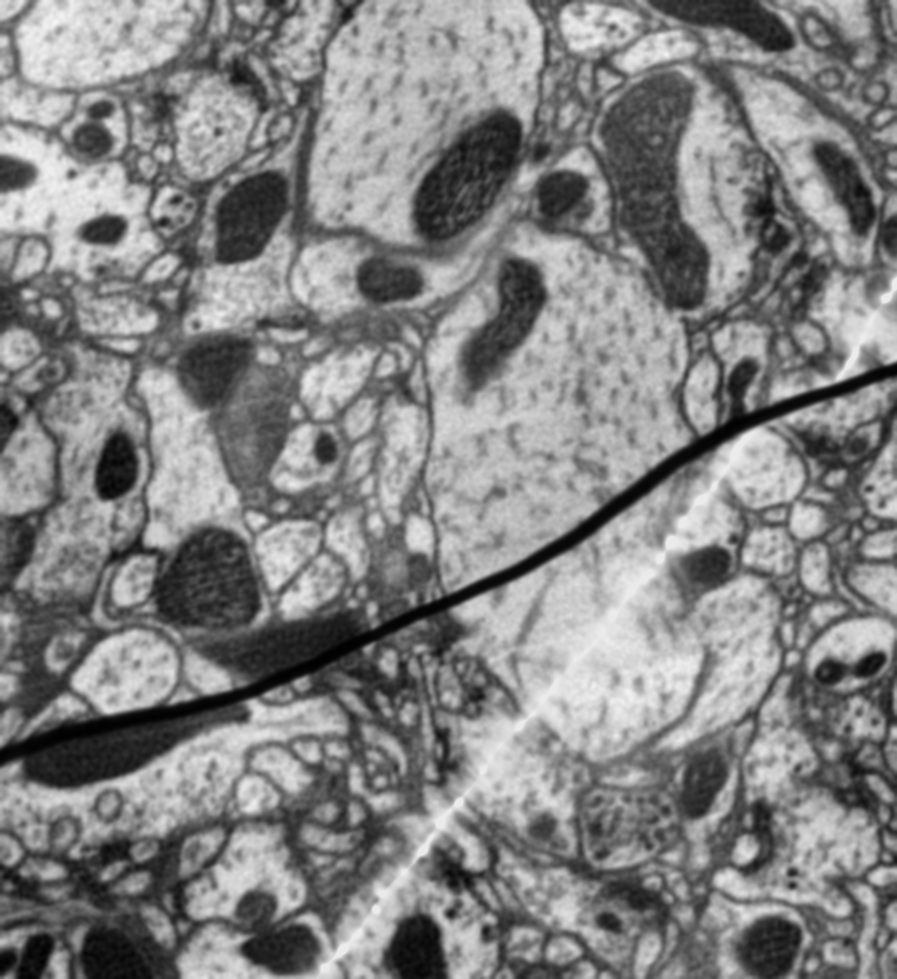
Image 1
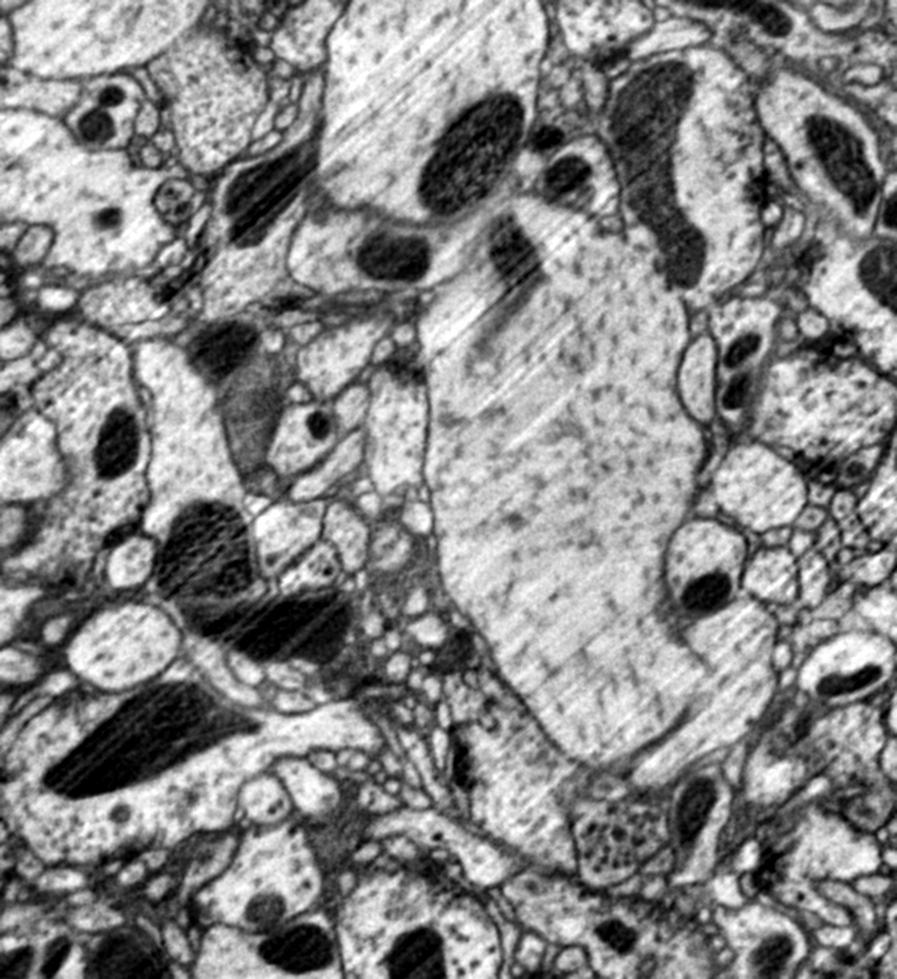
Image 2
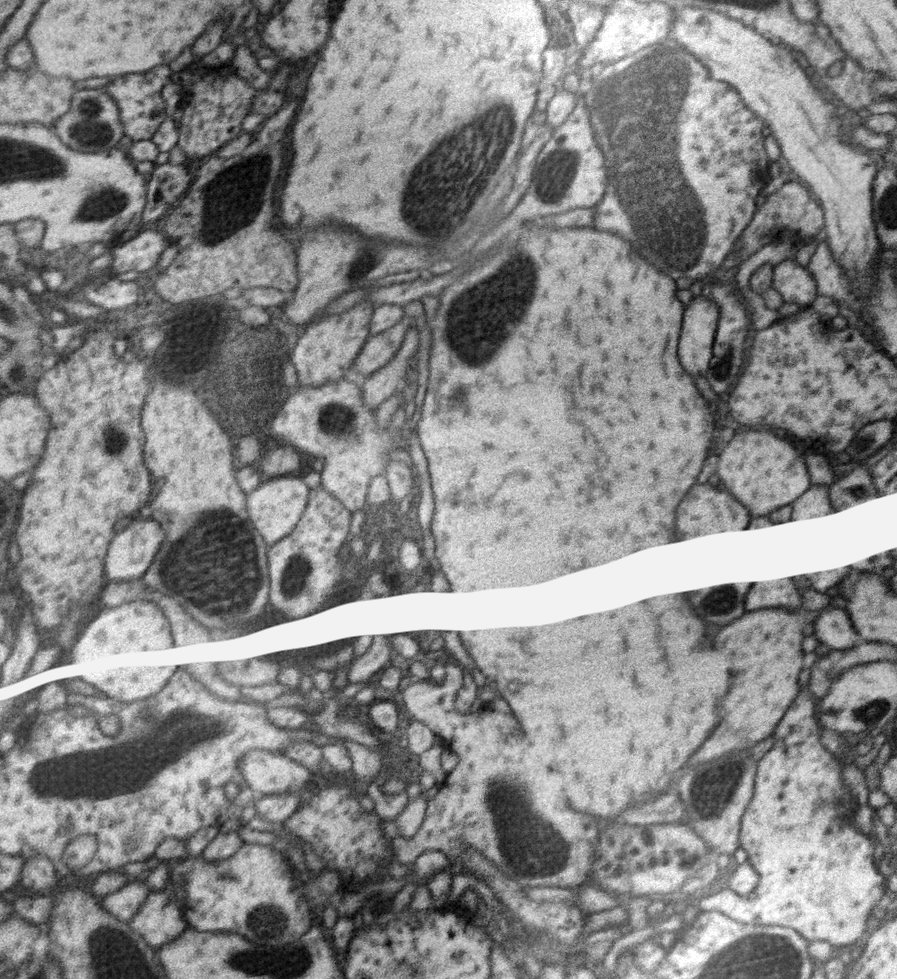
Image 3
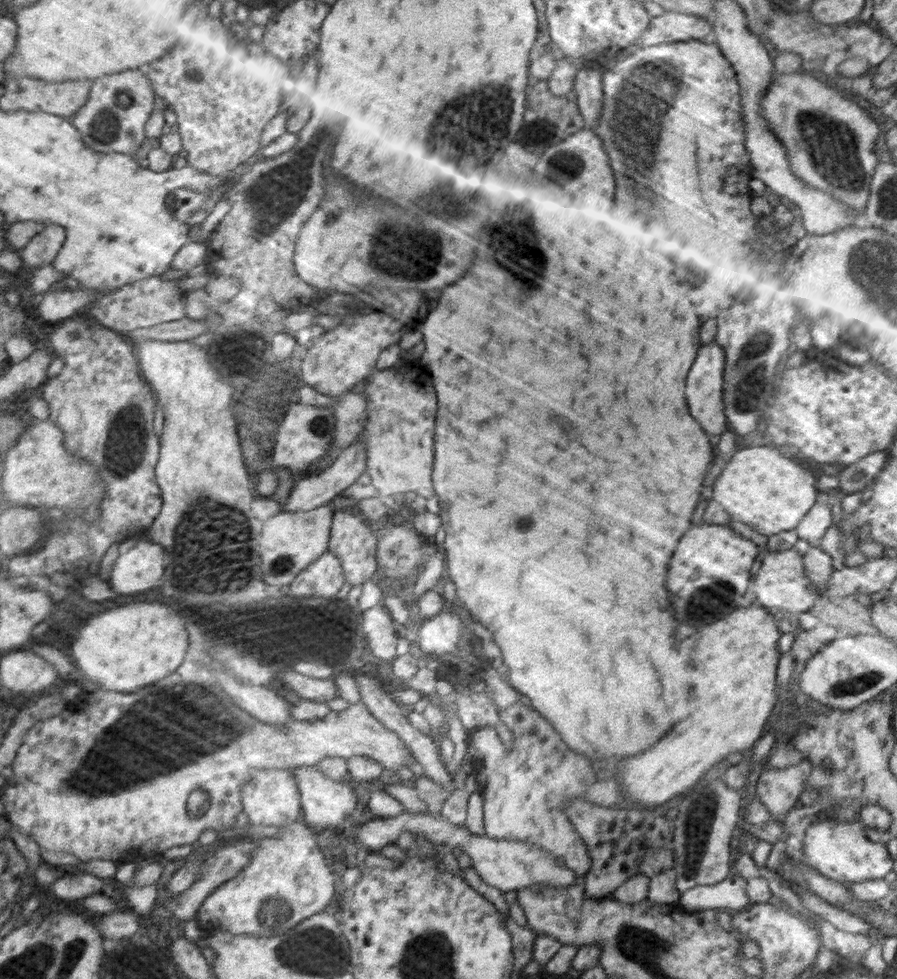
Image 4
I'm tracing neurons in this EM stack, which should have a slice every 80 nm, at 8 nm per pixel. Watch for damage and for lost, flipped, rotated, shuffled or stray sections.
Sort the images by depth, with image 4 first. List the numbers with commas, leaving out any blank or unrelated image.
4, 2, 1, 3

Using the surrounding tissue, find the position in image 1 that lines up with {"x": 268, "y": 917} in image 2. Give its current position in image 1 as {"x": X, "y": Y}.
{"x": 259, "y": 915}

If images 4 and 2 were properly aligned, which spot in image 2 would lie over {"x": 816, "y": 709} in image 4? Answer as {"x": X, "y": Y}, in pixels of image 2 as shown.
{"x": 807, "y": 705}

